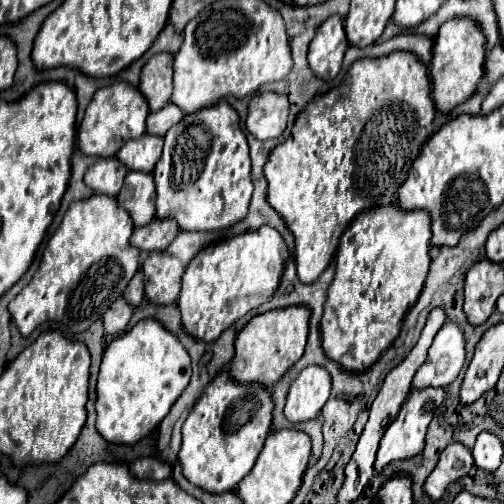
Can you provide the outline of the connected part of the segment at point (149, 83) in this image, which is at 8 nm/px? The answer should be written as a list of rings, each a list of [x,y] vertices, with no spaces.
[[[170,52],[152,56],[142,68],[140,92],[146,96],[150,110],[158,110],[170,102],[172,96],[172,60]]]

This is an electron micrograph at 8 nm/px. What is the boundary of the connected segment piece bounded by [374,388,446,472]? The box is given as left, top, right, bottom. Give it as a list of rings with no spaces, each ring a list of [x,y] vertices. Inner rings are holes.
[[[424,388],[424,390],[412,390],[408,400],[402,404],[396,420],[388,426],[384,432],[384,438],[380,442],[380,450],[376,456],[376,472],[380,472],[388,462],[392,460],[402,460],[402,458],[412,458],[414,454],[422,452],[424,448],[424,436],[428,430],[428,424],[432,422],[434,410],[444,402],[446,398],[446,388]]]

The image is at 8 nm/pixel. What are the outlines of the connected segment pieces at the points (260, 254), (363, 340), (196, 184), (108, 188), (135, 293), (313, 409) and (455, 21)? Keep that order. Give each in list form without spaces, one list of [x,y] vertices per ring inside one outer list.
[[[260,226],[258,230],[248,230],[244,234],[202,248],[190,260],[182,276],[178,308],[182,312],[182,326],[186,332],[198,340],[214,342],[242,316],[270,300],[280,284],[288,256],[290,252],[284,238],[270,226]]]
[[[398,206],[372,208],[354,218],[342,234],[336,252],[336,276],[328,288],[328,300],[320,322],[322,348],[330,360],[350,372],[368,370],[400,334],[404,316],[416,304],[430,268],[430,214],[426,210],[402,210]]]
[[[220,100],[214,106],[202,108],[196,114],[184,116],[176,126],[172,126],[164,136],[164,152],[154,168],[156,180],[156,212],[158,218],[174,216],[180,230],[222,230],[242,220],[248,212],[252,196],[252,178],[250,178],[250,154],[246,134],[240,128],[238,112],[226,102]]]
[[[116,156],[100,158],[96,164],[92,164],[86,170],[84,184],[90,186],[98,194],[118,196],[118,192],[120,192],[120,188],[124,184],[126,174],[128,174],[126,164],[122,164]]]
[[[138,270],[134,274],[134,278],[130,280],[126,292],[124,292],[124,298],[132,304],[132,306],[138,306],[142,300],[144,300],[144,284],[142,284],[144,276],[142,276],[142,270]]]
[[[322,366],[304,368],[290,384],[284,416],[292,424],[316,418],[324,408],[324,404],[328,402],[330,390],[332,380],[326,368]]]
[[[452,18],[440,26],[440,32],[434,38],[434,56],[430,66],[432,96],[440,112],[450,112],[476,92],[476,84],[484,76],[484,56],[486,36],[472,18]]]

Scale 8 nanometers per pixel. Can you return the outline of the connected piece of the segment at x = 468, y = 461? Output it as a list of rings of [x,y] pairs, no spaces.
[[[462,444],[446,446],[436,468],[432,470],[432,474],[428,476],[428,480],[424,484],[426,494],[432,500],[440,500],[452,482],[470,474],[472,466],[474,466],[474,456],[466,446],[462,446]]]

